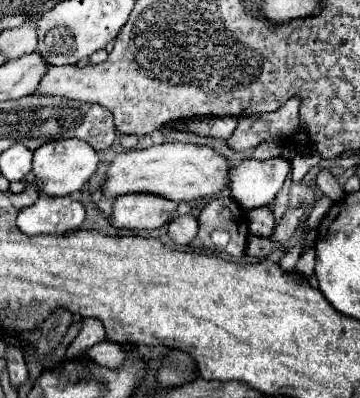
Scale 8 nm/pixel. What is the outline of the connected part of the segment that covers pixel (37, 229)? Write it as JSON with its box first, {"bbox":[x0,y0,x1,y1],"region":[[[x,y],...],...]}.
{"bbox":[16,197,86,235],"region":[[[40,197],[16,215],[16,227],[26,235],[66,233],[82,225],[86,209],[70,197]]]}

